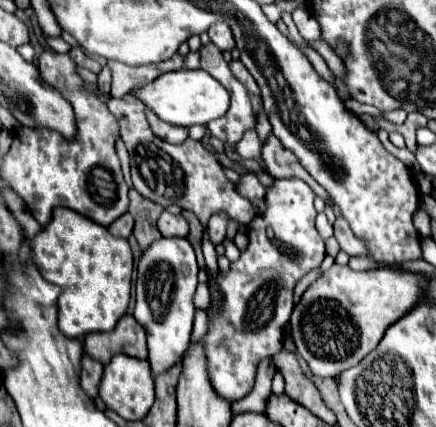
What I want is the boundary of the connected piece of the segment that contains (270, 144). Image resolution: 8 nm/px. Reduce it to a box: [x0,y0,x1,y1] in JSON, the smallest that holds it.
[261,133,331,203]

